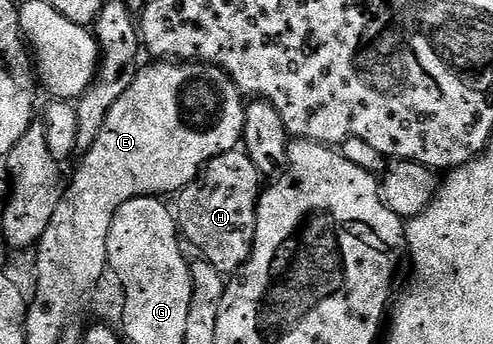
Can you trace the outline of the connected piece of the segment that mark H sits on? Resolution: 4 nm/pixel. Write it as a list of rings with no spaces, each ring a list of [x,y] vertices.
[[[236,148],[213,159],[178,195],[177,221],[182,237],[203,253],[200,254],[202,261],[213,264],[224,276],[239,271],[255,247],[259,181],[257,164],[249,160],[246,150]]]

